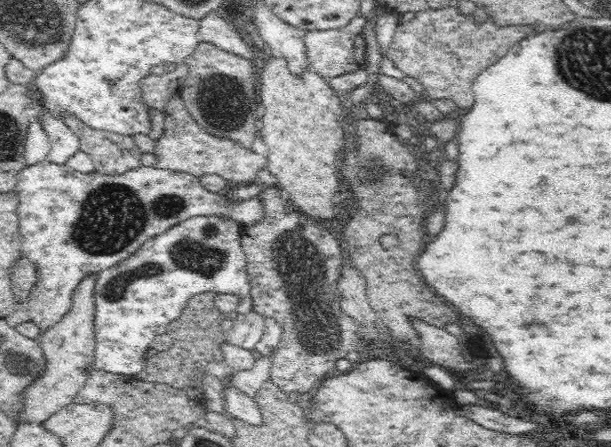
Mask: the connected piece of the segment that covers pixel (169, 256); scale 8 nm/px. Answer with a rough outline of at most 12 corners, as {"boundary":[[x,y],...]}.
{"boundary":[[187,217],[99,271],[94,369],[144,370],[195,295],[252,310],[243,227]]}

